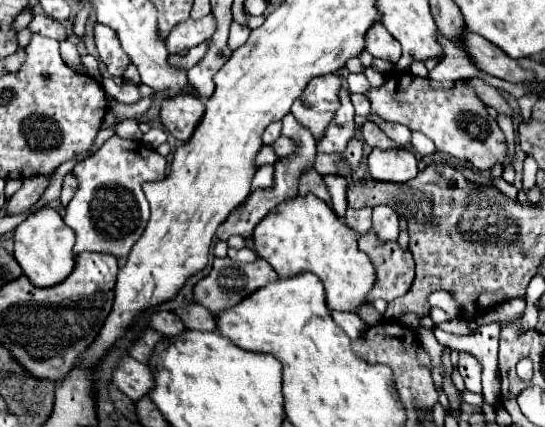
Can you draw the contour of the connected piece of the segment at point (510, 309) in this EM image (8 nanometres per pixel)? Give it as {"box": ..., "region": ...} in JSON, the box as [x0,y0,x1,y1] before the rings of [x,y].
{"box":[480,297,526,325],"region":[[[514,297],[514,299],[506,301],[506,303],[502,303],[502,305],[500,305],[498,309],[494,309],[492,313],[482,315],[482,317],[480,317],[480,321],[482,321],[482,323],[496,321],[496,323],[500,323],[500,325],[502,325],[504,321],[508,321],[508,319],[512,319],[512,317],[516,317],[516,315],[524,313],[524,307],[526,307],[524,297]]]}

